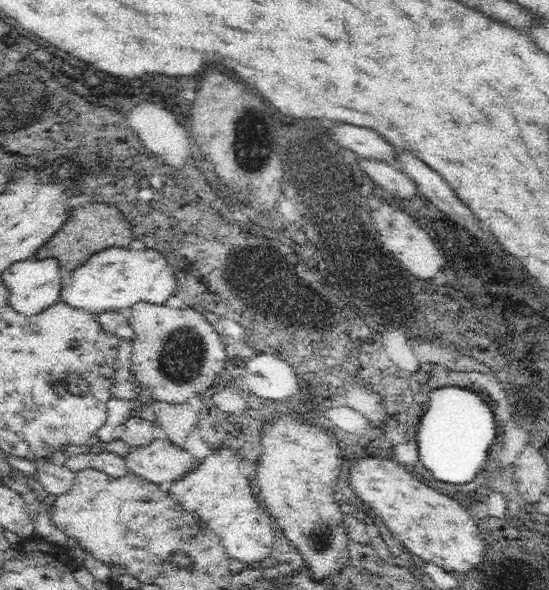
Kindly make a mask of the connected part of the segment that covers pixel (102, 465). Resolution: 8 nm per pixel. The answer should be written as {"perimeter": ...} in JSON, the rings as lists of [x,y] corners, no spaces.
{"perimeter":[[[108,451],[101,453],[84,452],[72,455],[66,458],[64,466],[75,473],[84,469],[96,469],[114,478],[120,478],[130,472],[126,467],[125,457]]]}

